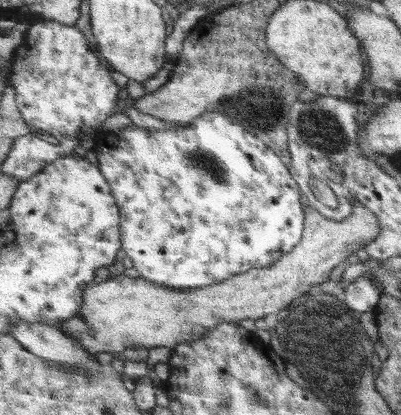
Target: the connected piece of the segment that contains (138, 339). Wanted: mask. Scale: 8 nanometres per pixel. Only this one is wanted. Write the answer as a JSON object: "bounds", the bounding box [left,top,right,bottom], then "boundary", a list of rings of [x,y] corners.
{"bounds":[59,200,380,354],"boundary":[[[350,200],[353,209],[350,217],[340,222],[321,216],[318,211],[307,206],[305,214],[305,234],[299,243],[274,265],[264,269],[252,269],[242,274],[220,281],[216,285],[200,289],[170,289],[150,282],[141,276],[137,279],[126,276],[110,276],[100,283],[84,285],[84,305],[70,320],[59,324],[60,330],[69,334],[90,354],[122,353],[132,348],[151,349],[154,347],[174,348],[182,343],[192,342],[205,337],[221,322],[232,322],[246,318],[264,318],[269,314],[280,314],[298,297],[315,290],[316,286],[328,281],[328,273],[353,252],[364,248],[365,244],[380,232],[374,213],[362,207],[356,200]]]}

